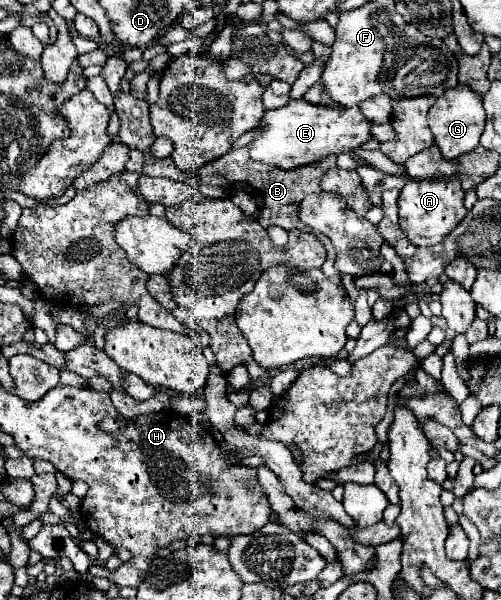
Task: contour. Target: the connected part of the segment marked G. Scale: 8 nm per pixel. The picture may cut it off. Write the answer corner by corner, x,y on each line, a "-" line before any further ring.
461,84
455,88
449,88
449,92
445,92
441,98
437,98
437,102
431,106
431,110
427,114
427,122
435,136
435,144
441,148
443,156
447,160
455,160
457,156
467,154
479,146
479,138
485,128
483,96
473,92
469,86
461,86

